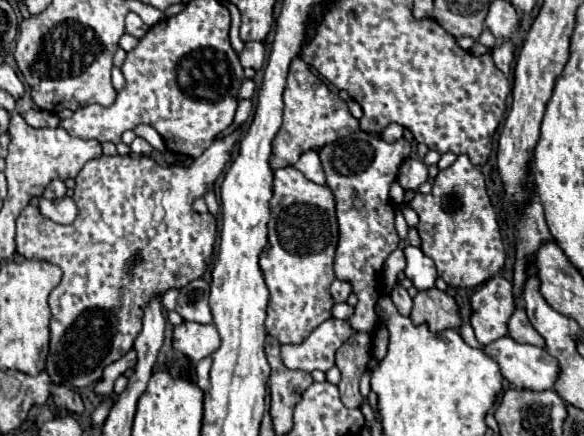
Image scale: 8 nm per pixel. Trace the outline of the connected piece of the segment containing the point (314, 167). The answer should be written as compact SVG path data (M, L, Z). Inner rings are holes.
M309 150L305 152L297 164L293 164L299 172L303 172L303 176L315 184L325 184L325 174L323 174L323 168L321 168L321 162L319 162L319 154L315 150Z

